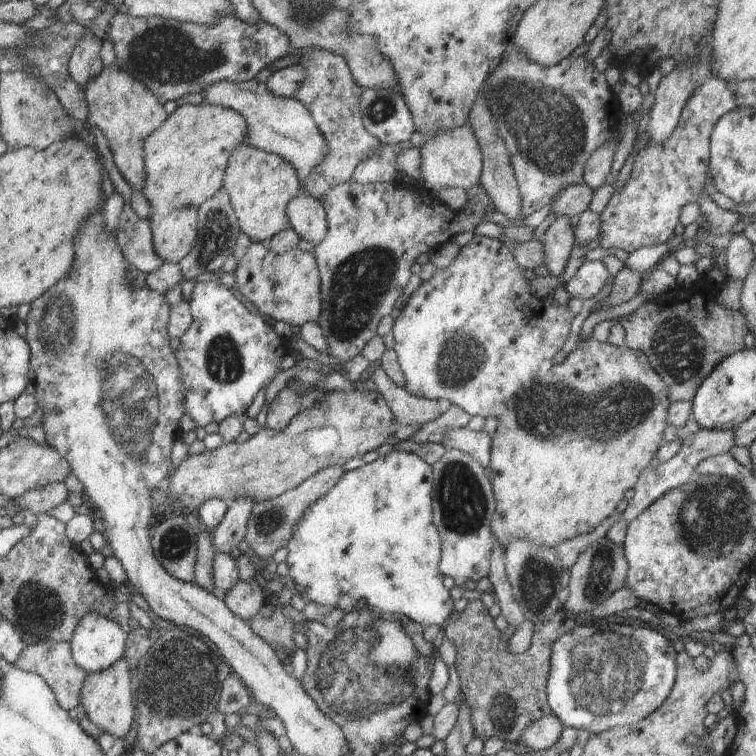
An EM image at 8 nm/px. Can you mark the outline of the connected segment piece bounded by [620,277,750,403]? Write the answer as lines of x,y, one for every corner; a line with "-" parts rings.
700,277
691,287
678,286
666,296
655,296
634,313
622,317
626,347
640,351
648,358
649,365
667,386
670,402
691,402
704,379
721,360
745,348
744,336
750,331
745,316
738,311
720,306
715,298
719,288

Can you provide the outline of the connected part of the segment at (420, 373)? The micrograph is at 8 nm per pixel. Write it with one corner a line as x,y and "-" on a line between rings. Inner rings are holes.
474,232
474,236
469,243
460,247
458,254
453,258
452,263
443,269
437,269
428,281
422,281
418,289
416,289
407,302
400,304
398,315
393,324
394,347
399,365
401,366
405,381
406,390
416,396
428,400
450,400
456,406
462,407
468,414
472,416
482,416
482,418
496,417
500,418
508,413
508,410
516,398
517,394
528,388
536,380
546,376
554,366
554,356
558,354
564,346
564,342
568,340
570,334
570,324
572,322
573,313
567,305
560,305
553,299
553,295
537,298
530,291
530,281
524,277
523,268
517,265
511,247
502,241
479,235
-
539,302
547,303
547,308
540,308

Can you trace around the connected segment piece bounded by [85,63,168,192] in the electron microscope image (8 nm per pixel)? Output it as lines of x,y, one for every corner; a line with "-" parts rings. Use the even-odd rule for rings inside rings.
114,63
103,67
85,84
85,99
88,107
88,126
97,126
102,131
108,140
118,170
134,190
141,192
146,182
145,138
158,130
168,118
163,105
148,87

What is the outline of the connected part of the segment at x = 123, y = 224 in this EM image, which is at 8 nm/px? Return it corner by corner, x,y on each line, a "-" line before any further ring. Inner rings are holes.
128,202
120,213
115,237
125,259
138,272
153,273
164,263
154,252
151,222
138,217

